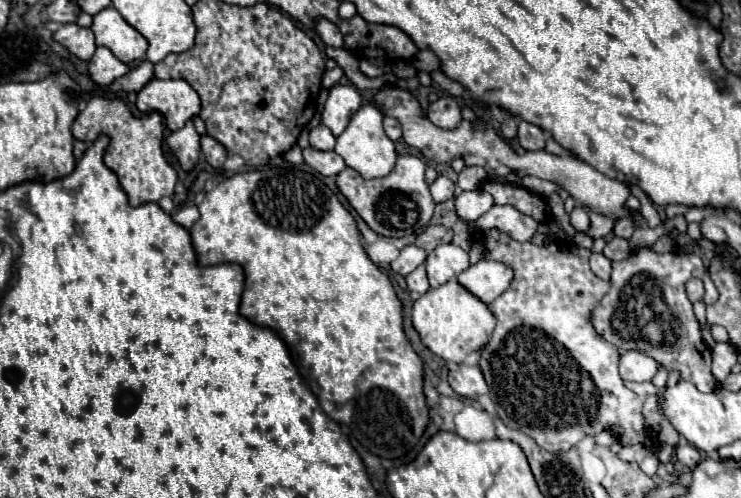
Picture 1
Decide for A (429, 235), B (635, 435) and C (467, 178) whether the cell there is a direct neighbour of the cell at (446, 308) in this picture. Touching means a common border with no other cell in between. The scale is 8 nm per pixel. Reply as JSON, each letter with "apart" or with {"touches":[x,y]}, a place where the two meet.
{"A":"apart","B":{"touches":[493,329]},"C":"apart"}

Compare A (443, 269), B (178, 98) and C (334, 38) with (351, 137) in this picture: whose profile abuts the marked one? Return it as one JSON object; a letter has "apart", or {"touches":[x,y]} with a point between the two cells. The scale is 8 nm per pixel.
{"A":"apart","B":"apart","C":"apart"}

